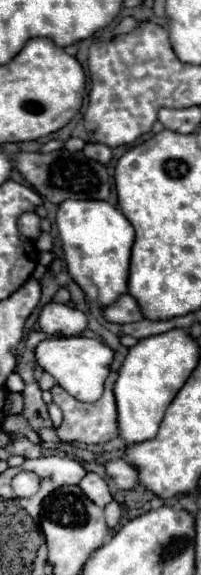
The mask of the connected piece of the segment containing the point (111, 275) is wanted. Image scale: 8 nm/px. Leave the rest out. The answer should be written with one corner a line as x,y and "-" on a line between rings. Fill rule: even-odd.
62,201
56,211
56,227
68,273
94,303
108,305
126,293
134,229
120,209
108,201

